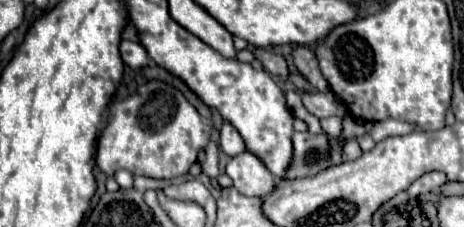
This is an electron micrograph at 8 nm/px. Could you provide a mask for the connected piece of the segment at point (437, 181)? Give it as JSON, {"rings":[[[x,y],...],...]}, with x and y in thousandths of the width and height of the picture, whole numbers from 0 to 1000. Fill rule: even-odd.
{"rings":[[[922,758],[922,767],[914,767],[914,775],[905,775],[901,793],[888,802],[888,819],[879,828],[879,855],[888,855],[888,863],[922,855],[922,846],[931,846],[931,837],[953,828],[961,793],[966,793],[966,784],[961,784],[957,758]]]}

